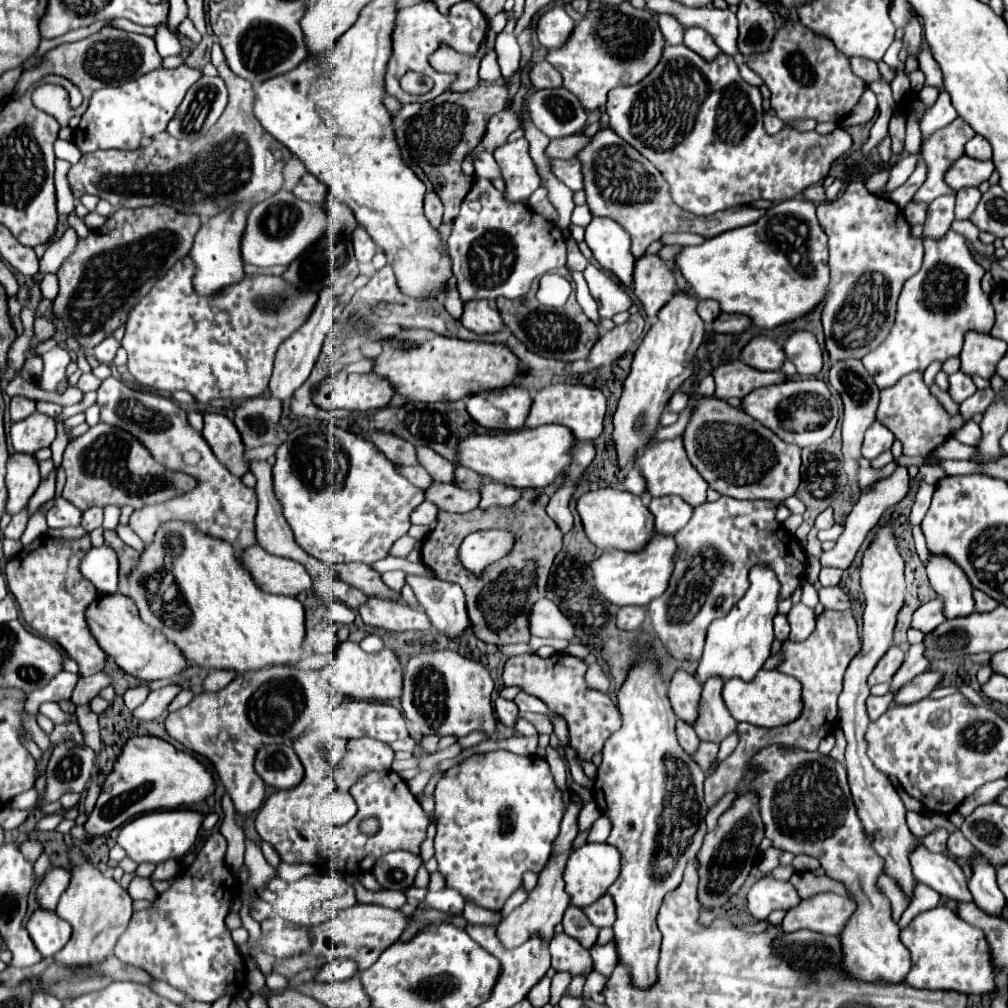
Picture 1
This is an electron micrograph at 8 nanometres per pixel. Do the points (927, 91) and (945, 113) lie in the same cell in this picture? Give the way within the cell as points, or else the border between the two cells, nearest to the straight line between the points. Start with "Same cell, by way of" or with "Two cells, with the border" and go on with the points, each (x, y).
Two cells, with the border (927, 109), (930, 109), (930, 107), (934, 106), (934, 103), (936, 103), (936, 101), (938, 100), (940, 93)

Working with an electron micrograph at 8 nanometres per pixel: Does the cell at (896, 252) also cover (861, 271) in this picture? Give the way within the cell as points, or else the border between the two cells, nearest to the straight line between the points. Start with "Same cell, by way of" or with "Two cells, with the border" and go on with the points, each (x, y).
Same cell, by way of (879, 265)

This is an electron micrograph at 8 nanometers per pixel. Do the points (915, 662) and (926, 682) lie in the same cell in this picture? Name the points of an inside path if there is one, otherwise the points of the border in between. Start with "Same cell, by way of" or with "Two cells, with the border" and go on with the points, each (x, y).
Two cells, with the border (894, 694), (903, 689), (904, 685), (911, 684), (917, 676), (926, 671)

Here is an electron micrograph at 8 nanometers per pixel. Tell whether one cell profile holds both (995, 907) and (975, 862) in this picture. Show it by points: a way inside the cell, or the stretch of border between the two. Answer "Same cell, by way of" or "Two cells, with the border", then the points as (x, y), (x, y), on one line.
Same cell, by way of (998, 898), (986, 882)

